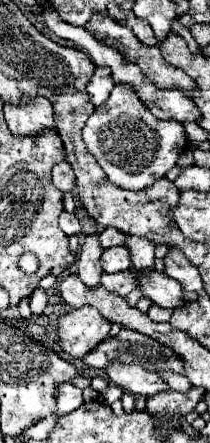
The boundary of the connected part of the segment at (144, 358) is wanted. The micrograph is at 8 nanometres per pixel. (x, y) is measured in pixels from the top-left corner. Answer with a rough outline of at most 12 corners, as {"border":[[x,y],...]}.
{"border":[[130,329],[102,341],[84,363],[110,361],[182,373],[182,361],[158,341]]}

